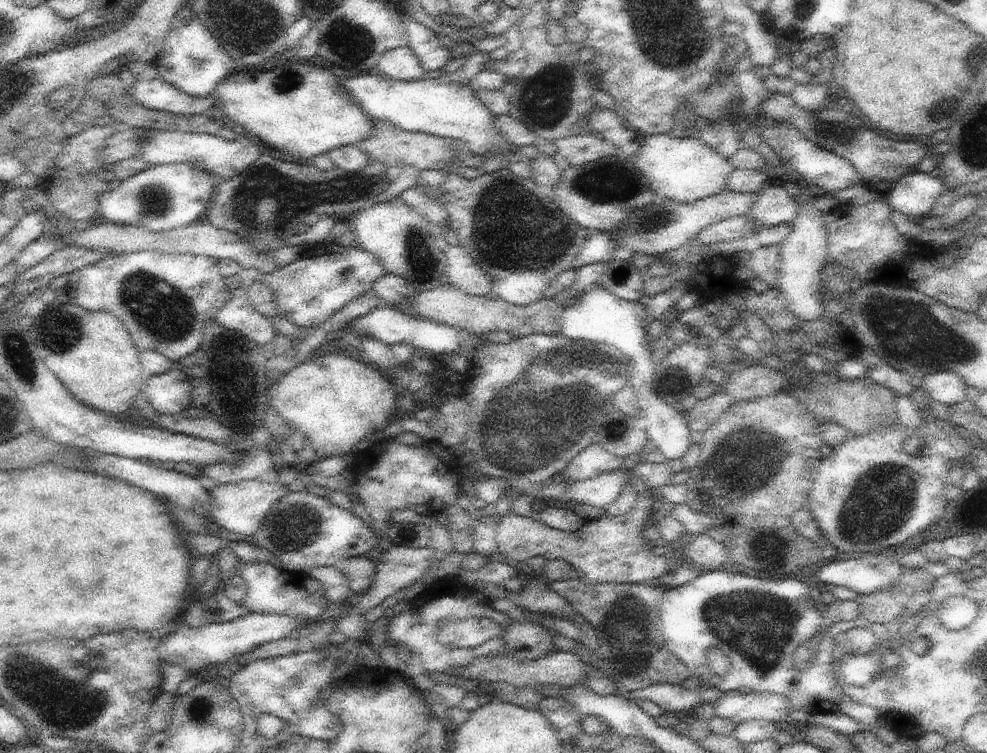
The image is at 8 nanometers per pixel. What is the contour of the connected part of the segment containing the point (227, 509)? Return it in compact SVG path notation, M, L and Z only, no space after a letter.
M257 479L244 480L228 485L219 485L211 492L215 502L206 516L218 525L223 526L238 537L252 539L253 535L262 527L271 509L278 500L283 500L288 494L287 481L266 483Z

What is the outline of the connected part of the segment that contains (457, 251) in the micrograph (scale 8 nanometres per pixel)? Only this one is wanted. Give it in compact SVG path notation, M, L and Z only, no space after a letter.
M448 245L447 249L443 254L449 283L468 295L485 296L493 293L492 278L476 264L464 247Z

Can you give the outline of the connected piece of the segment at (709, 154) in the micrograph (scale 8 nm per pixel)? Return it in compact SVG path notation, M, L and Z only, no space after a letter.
M669 133L648 136L634 162L658 196L685 204L696 203L728 190L731 175L736 169L730 159L721 156L698 136L674 137Z

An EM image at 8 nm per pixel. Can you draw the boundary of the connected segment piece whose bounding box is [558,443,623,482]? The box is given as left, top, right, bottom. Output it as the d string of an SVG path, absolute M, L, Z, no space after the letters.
M595 443L581 451L558 476L564 481L586 481L618 471L622 466L622 458L607 452L600 444Z

